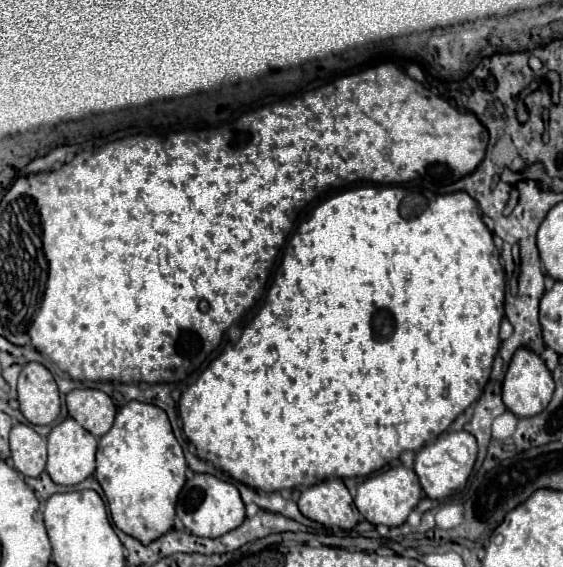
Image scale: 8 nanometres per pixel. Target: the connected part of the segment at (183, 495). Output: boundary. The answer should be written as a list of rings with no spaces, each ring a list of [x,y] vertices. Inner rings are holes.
[[[191,474],[179,492],[177,498],[177,516],[183,526],[201,538],[223,536],[223,532],[231,532],[245,520],[245,504],[235,484],[215,478],[213,474]]]

